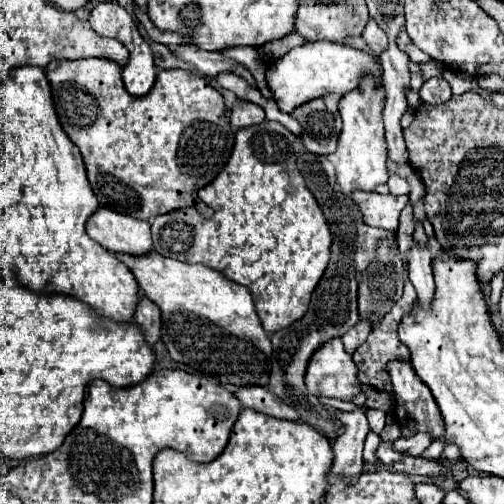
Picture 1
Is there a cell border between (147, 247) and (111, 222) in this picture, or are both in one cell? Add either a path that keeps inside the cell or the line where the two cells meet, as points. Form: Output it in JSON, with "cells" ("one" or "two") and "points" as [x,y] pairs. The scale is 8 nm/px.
{"cells":"one","points":[[127,237]]}

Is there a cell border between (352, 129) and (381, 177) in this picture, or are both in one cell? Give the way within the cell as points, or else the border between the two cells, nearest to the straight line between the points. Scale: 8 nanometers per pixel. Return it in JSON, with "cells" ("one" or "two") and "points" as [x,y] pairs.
{"cells":"one","points":[[370,177]]}

